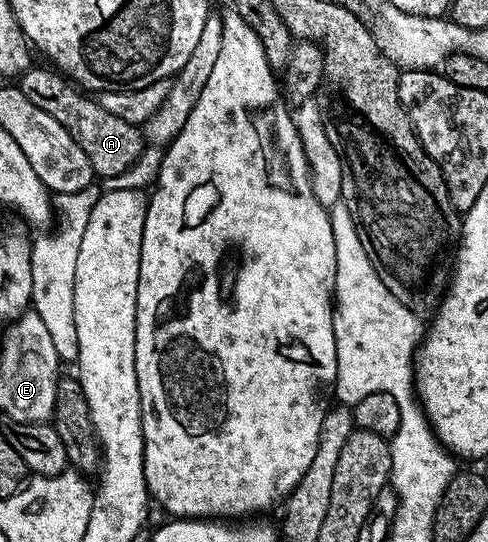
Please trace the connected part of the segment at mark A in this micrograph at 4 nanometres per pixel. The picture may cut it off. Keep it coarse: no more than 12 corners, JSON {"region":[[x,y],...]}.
{"region":[[33,65],[18,85],[86,152],[97,179],[130,169],[141,127],[110,116],[63,73]]}

